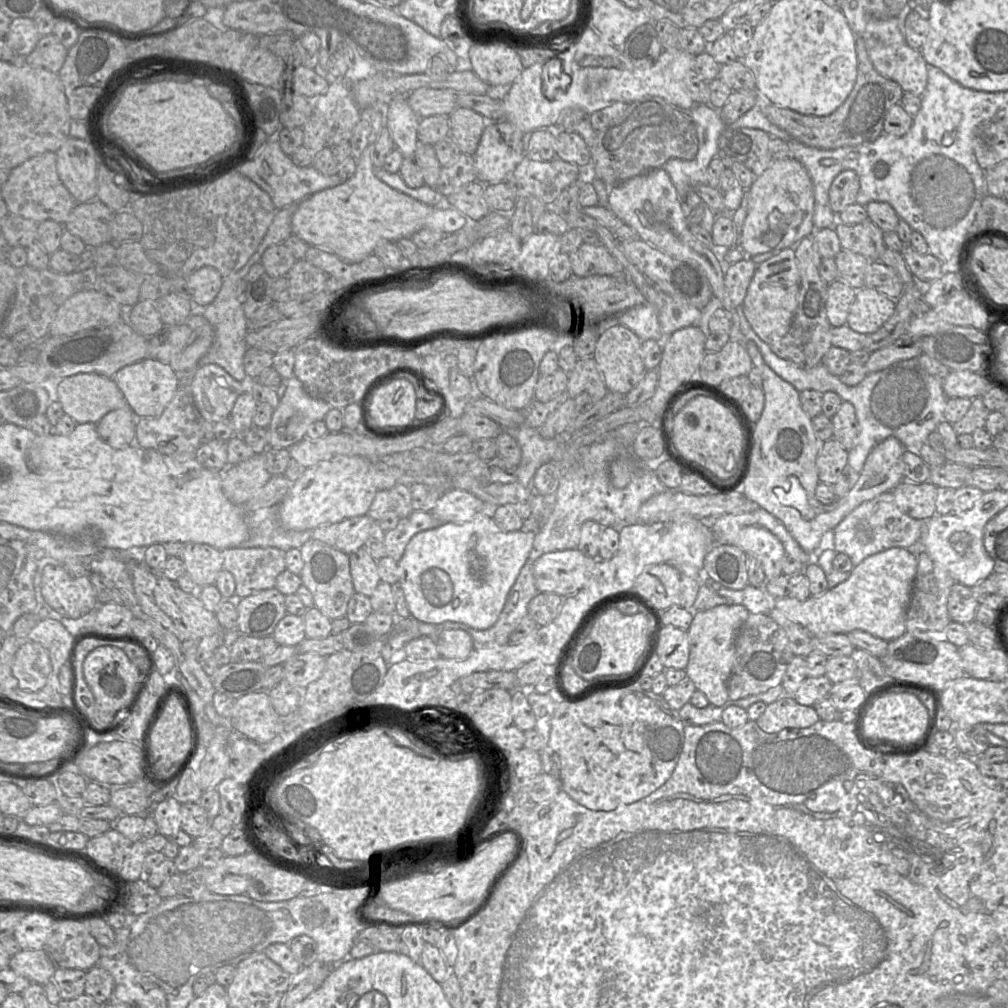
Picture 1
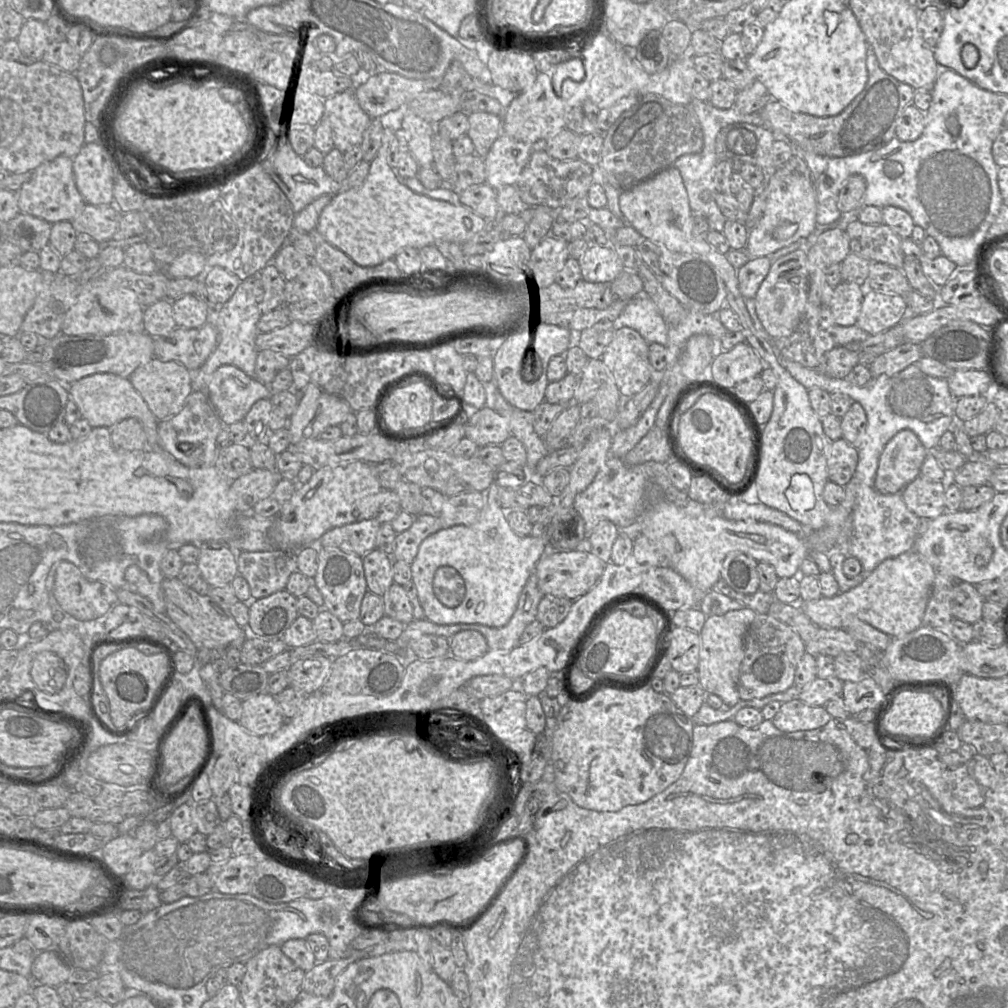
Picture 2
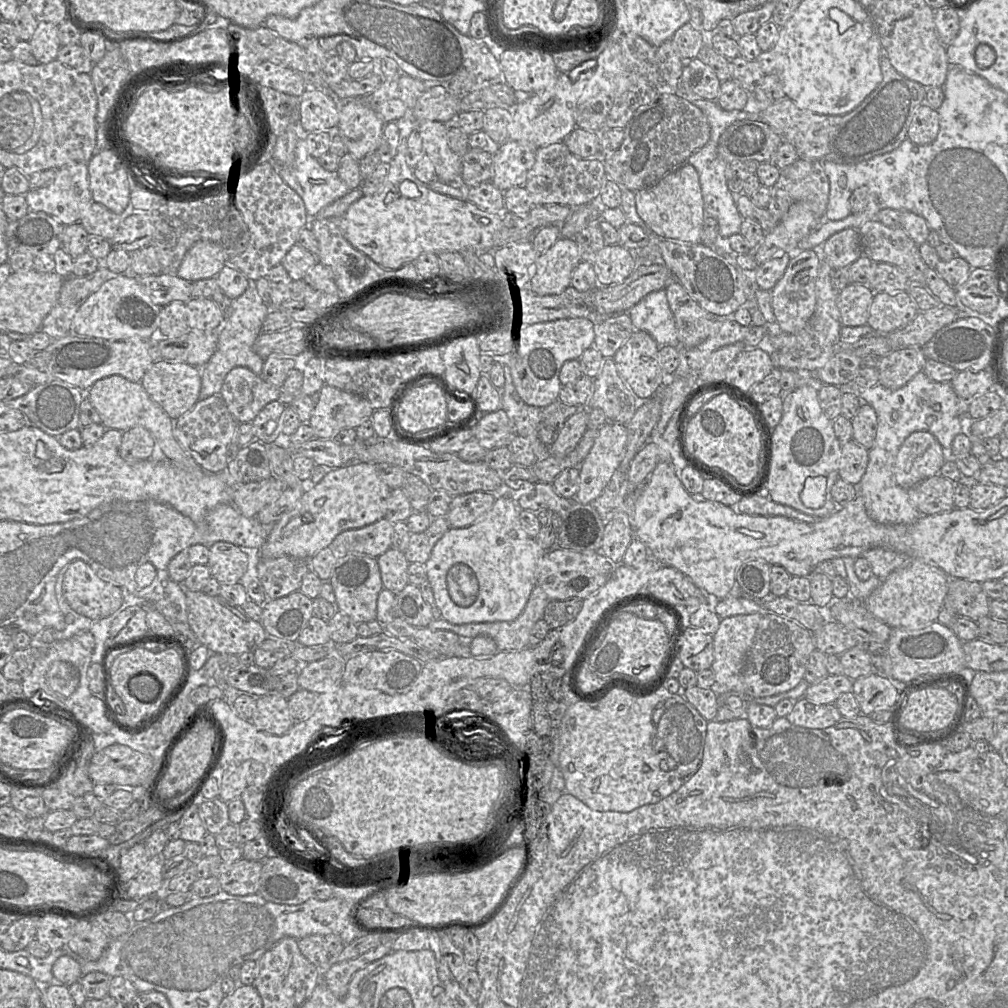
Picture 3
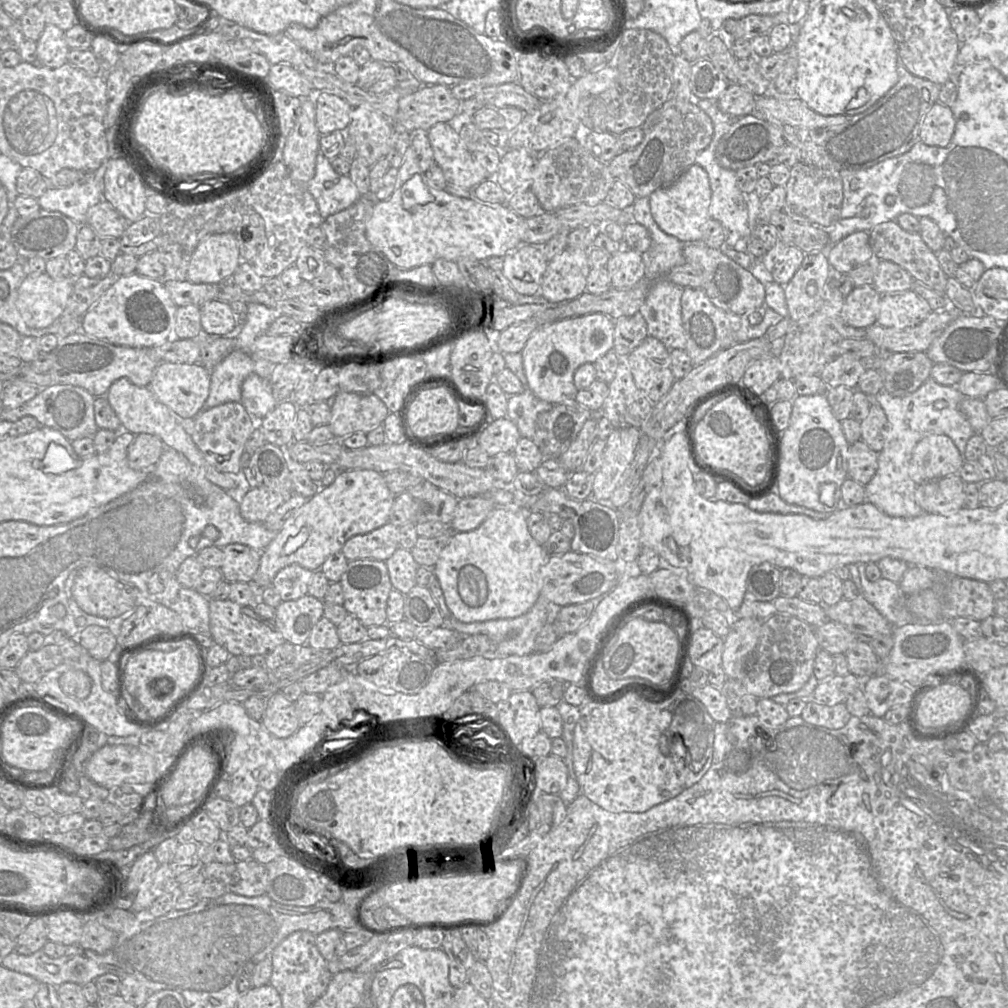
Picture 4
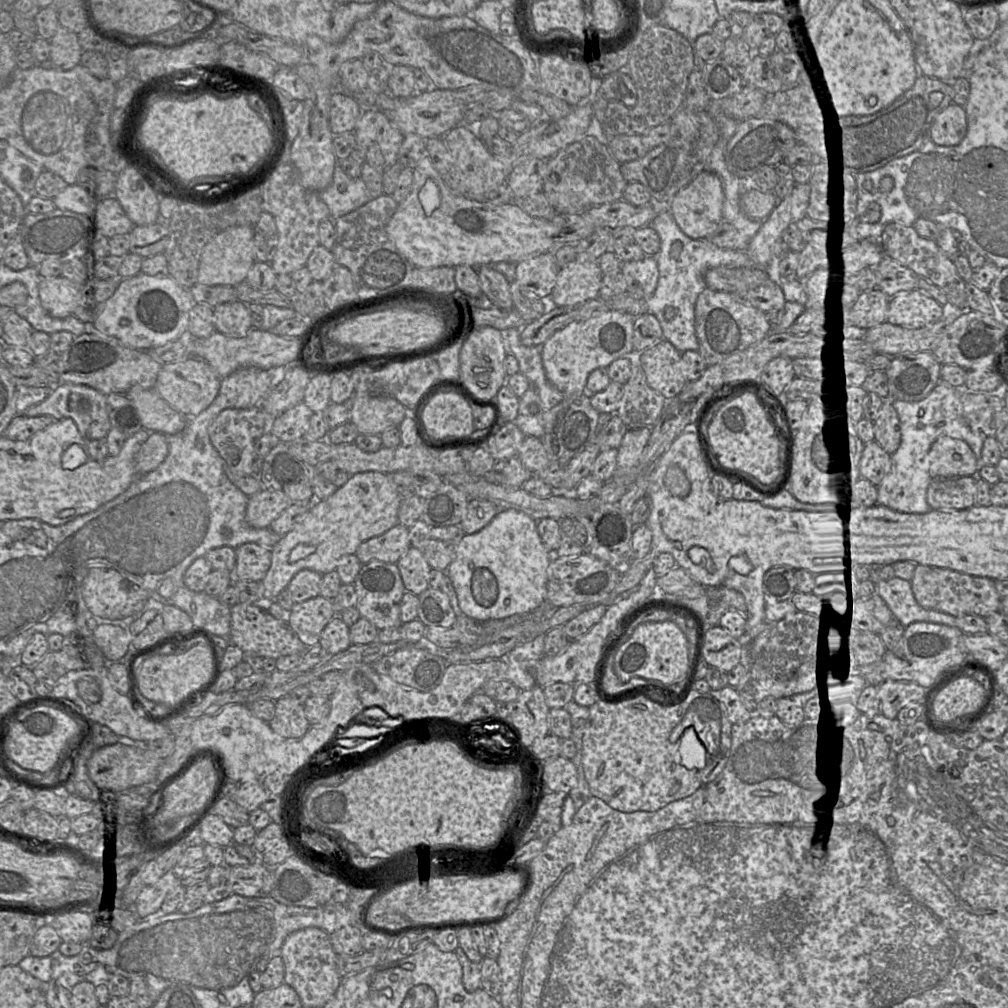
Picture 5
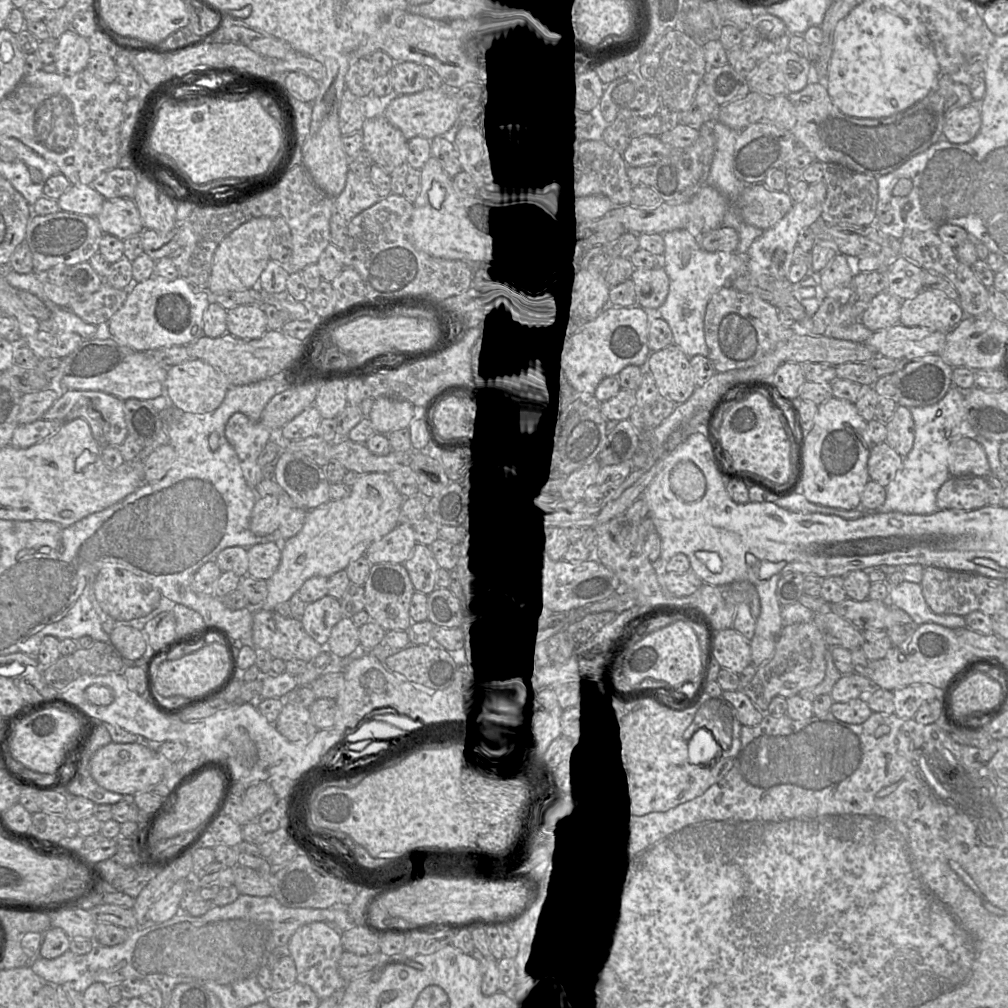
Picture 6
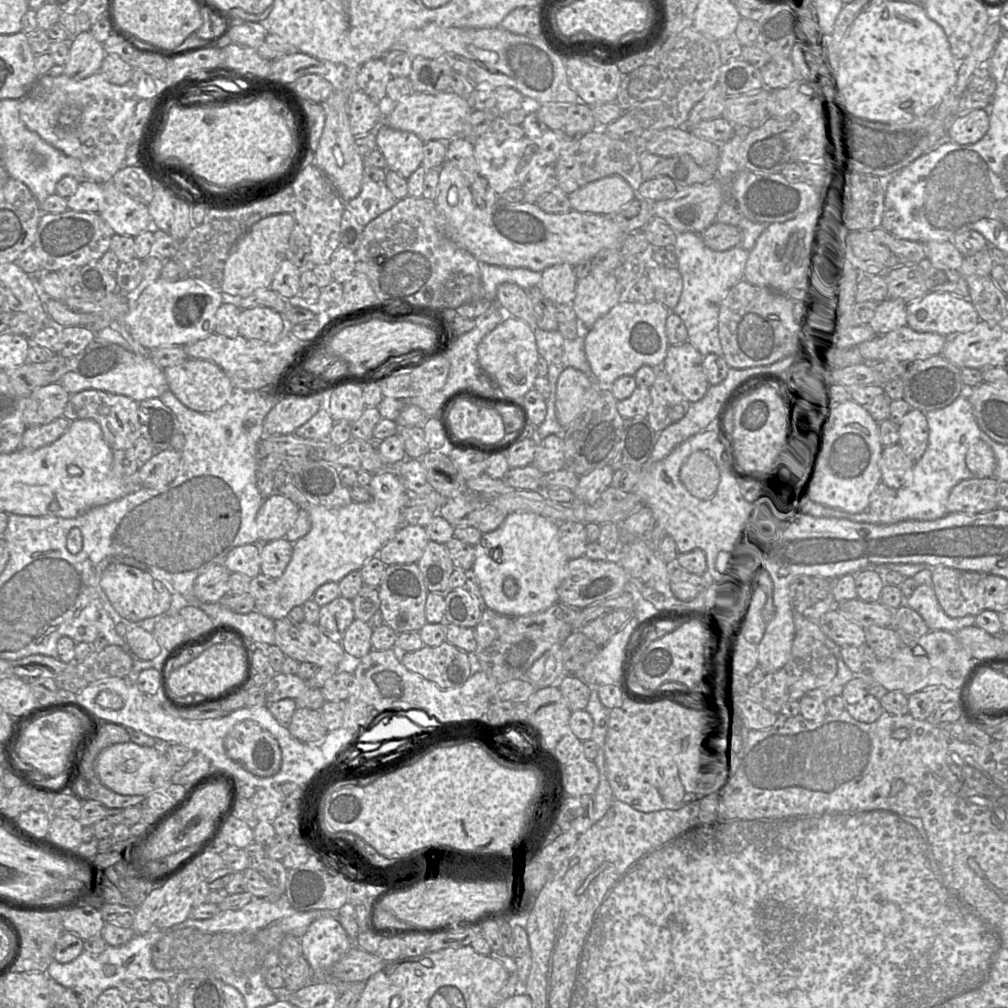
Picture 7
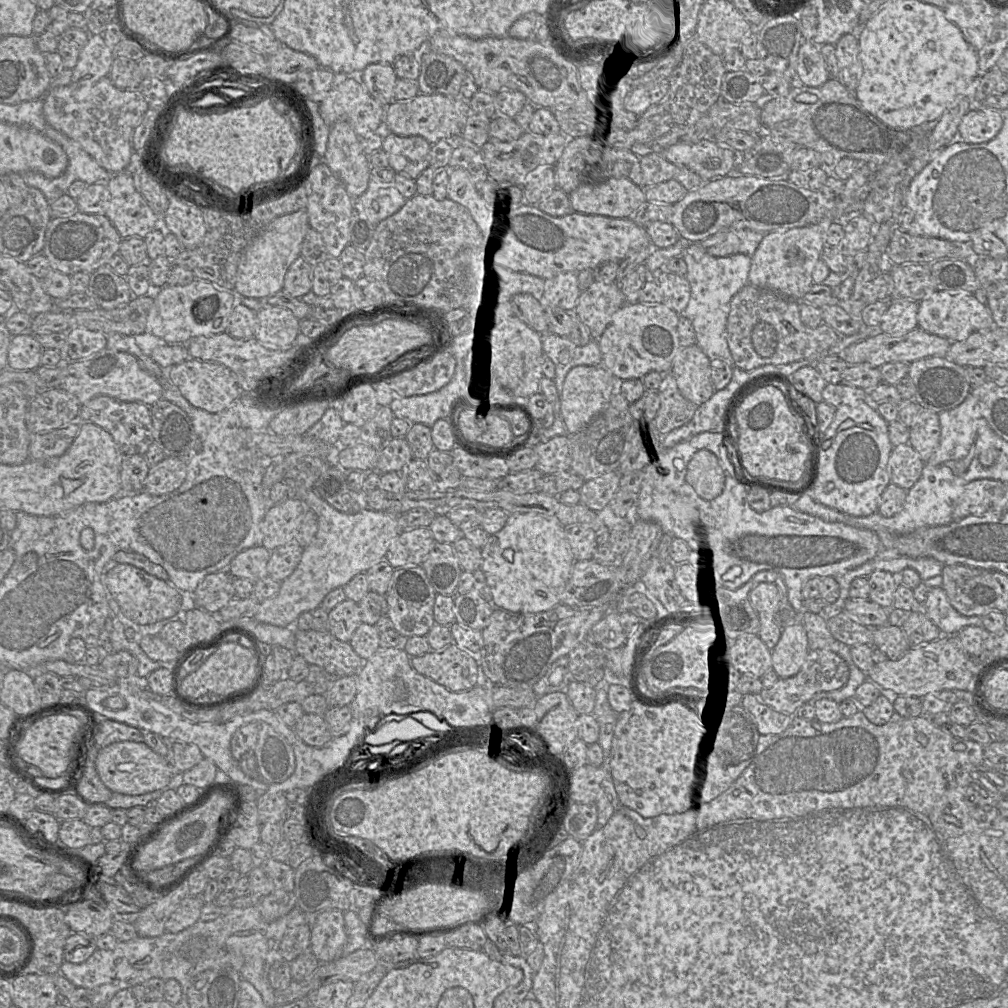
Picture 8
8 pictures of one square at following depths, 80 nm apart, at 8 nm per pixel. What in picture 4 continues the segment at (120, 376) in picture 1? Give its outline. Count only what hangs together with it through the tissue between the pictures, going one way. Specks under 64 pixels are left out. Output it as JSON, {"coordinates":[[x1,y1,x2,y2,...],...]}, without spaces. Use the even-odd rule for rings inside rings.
{"coordinates":[[160,362,148,387,157,399,169,407,178,416,194,419,205,406,211,384,211,372,200,363]]}

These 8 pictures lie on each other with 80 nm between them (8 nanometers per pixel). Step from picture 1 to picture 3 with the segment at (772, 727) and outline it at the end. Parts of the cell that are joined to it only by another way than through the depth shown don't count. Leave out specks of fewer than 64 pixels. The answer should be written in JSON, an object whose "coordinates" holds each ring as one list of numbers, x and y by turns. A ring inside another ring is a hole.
{"coordinates":[[805,698,795,701,787,720,800,727,823,729,834,725,841,719,834,704,815,704]]}

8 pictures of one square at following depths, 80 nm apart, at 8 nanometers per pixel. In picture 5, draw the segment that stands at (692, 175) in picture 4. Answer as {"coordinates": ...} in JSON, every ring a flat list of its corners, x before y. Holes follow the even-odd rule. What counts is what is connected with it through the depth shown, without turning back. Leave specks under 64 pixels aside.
{"coordinates":[[704,170,670,200,666,205,666,212,687,236,704,239,724,221,723,203,724,193,720,179,711,171]]}

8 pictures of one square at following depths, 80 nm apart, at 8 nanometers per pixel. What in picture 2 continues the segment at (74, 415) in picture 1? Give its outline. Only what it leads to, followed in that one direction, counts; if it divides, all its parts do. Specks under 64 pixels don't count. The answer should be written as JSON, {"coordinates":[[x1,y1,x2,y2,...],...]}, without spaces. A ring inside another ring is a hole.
{"coordinates":[[96,373,70,383,69,395,76,405,78,417,86,420,92,427,111,427,126,418,137,419,145,430,149,450,159,450,159,420,128,378,111,373]]}

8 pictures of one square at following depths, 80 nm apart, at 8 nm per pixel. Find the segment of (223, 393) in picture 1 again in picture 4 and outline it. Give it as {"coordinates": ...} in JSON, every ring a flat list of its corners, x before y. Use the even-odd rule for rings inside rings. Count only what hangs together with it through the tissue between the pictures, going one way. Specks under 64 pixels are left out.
{"coordinates":[[249,375,243,381,239,402,247,413,256,419,262,419,277,405,273,388,267,380,257,375]]}

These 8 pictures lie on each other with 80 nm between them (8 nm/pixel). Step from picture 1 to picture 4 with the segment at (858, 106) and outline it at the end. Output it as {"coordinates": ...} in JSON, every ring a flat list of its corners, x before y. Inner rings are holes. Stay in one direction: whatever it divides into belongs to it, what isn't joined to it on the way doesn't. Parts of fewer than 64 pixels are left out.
{"coordinates":[[900,62,897,83,867,110,850,116,825,116,810,109,798,97,783,100,771,96,756,96,754,111,751,115,764,119,777,126,789,145,801,151,803,164,834,171,859,171,871,168,887,159,908,152,920,142,920,128,930,108,938,102,941,85,911,74]]}

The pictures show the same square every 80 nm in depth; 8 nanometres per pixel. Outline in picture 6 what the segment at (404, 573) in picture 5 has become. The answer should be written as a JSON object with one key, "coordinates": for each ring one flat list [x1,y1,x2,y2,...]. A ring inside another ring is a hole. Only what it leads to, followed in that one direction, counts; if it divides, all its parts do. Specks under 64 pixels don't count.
{"coordinates":[[417,543,403,566,417,592,428,595,437,588,437,572,440,567,429,546]]}

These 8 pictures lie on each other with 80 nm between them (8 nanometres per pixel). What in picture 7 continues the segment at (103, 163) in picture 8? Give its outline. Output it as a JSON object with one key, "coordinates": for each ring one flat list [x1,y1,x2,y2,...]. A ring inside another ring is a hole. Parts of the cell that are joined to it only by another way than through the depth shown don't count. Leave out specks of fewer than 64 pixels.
{"coordinates":[[99,72,83,79,44,74,21,99,19,112,30,131,65,155,78,159,87,180,104,183,122,168,129,147,131,118,139,100,130,83,111,84]]}

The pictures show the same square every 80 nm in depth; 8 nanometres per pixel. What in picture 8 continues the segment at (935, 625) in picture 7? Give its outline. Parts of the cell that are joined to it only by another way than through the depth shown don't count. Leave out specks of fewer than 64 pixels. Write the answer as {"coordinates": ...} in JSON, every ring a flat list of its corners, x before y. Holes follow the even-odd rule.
{"coordinates":[[932,587,923,603,924,614,940,629,943,636,953,636,967,626,982,626,980,616,964,616,949,602,943,588]]}

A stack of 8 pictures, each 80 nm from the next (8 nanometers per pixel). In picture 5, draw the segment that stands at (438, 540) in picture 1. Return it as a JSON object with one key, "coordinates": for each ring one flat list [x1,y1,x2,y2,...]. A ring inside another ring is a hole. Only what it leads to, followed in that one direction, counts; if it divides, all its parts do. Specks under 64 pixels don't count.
{"coordinates":[[503,508,480,531,464,534,457,541,455,557,445,572,454,587,459,607,466,616,478,621,488,621,526,615,545,601,548,568,553,553,543,544,536,522,524,512]]}

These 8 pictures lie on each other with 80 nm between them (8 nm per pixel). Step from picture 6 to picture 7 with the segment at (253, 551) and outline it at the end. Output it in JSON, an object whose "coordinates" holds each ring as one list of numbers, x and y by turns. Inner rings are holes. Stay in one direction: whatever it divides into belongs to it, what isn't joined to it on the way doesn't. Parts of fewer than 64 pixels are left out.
{"coordinates":[[285,538,260,545,260,574,276,580,285,572,293,554,293,543]]}

